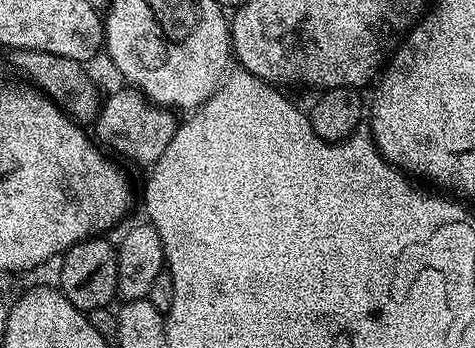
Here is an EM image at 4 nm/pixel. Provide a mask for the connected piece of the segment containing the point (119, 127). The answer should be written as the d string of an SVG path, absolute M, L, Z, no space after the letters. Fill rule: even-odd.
M124 88L104 98L101 113L95 122L96 140L118 158L126 157L137 165L152 167L163 155L167 143L171 143L179 124L178 118L173 118L176 116L170 110L149 100L141 90Z

